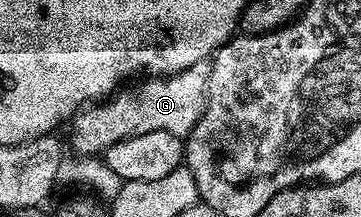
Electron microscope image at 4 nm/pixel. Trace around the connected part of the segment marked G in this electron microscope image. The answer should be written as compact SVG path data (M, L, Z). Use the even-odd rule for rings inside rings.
M204 61L175 75L147 77L124 85L114 95L76 111L69 123L72 152L79 157L99 157L117 141L141 137L141 133L160 131L185 137L205 113L210 76L211 64Z

